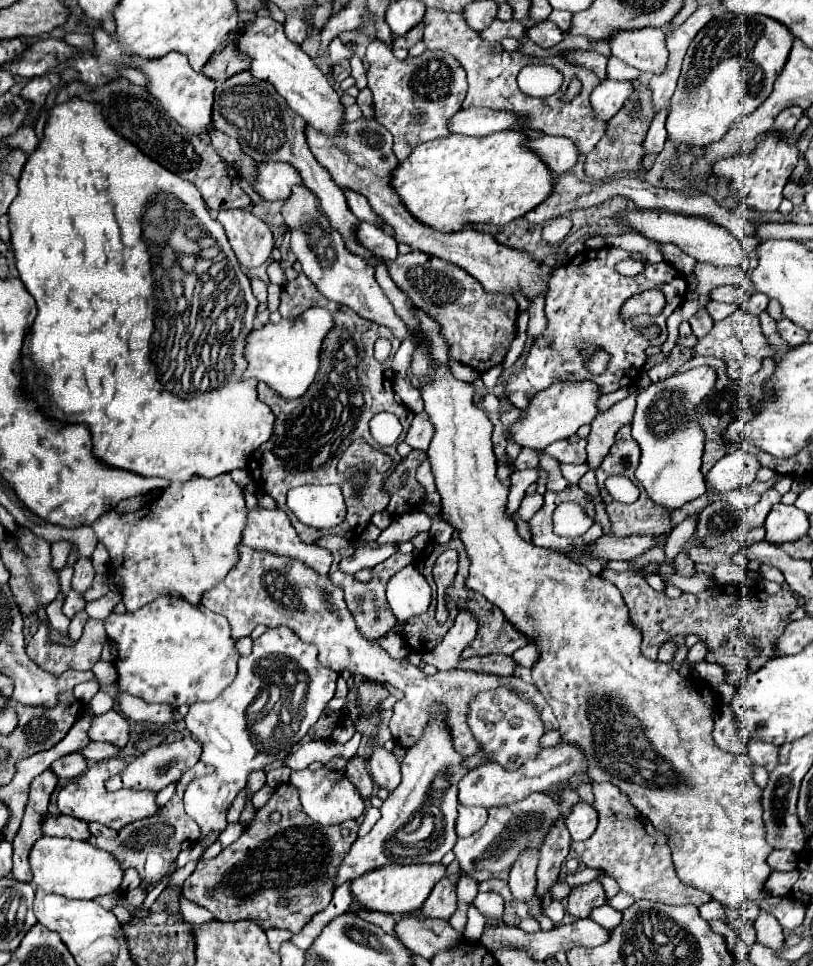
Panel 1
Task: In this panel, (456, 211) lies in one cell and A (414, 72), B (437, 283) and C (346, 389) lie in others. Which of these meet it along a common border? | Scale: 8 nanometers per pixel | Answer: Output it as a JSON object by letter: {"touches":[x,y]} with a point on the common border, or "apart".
{"A":{"touches":[423,142]},"B":"apart","C":"apart"}

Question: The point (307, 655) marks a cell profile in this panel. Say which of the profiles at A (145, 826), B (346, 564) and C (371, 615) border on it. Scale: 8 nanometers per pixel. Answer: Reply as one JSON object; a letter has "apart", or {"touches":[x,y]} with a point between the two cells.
{"A":{"touches":[184,795]},"B":"apart","C":"apart"}

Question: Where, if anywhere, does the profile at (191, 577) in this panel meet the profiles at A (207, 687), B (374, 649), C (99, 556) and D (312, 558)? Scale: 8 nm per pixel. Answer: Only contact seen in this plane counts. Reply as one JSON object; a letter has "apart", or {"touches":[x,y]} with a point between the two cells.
{"A":{"touches":[147,602]},"B":{"touches":[226,575]},"C":{"touches":[104,545]},"D":{"touches":[243,526]}}

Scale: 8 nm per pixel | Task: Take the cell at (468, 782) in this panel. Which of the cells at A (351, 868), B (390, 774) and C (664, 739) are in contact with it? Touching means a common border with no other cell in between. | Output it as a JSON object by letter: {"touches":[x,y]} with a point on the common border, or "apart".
{"A":{"touches":[457,787]},"B":"apart","C":{"touches":[580,750]}}

